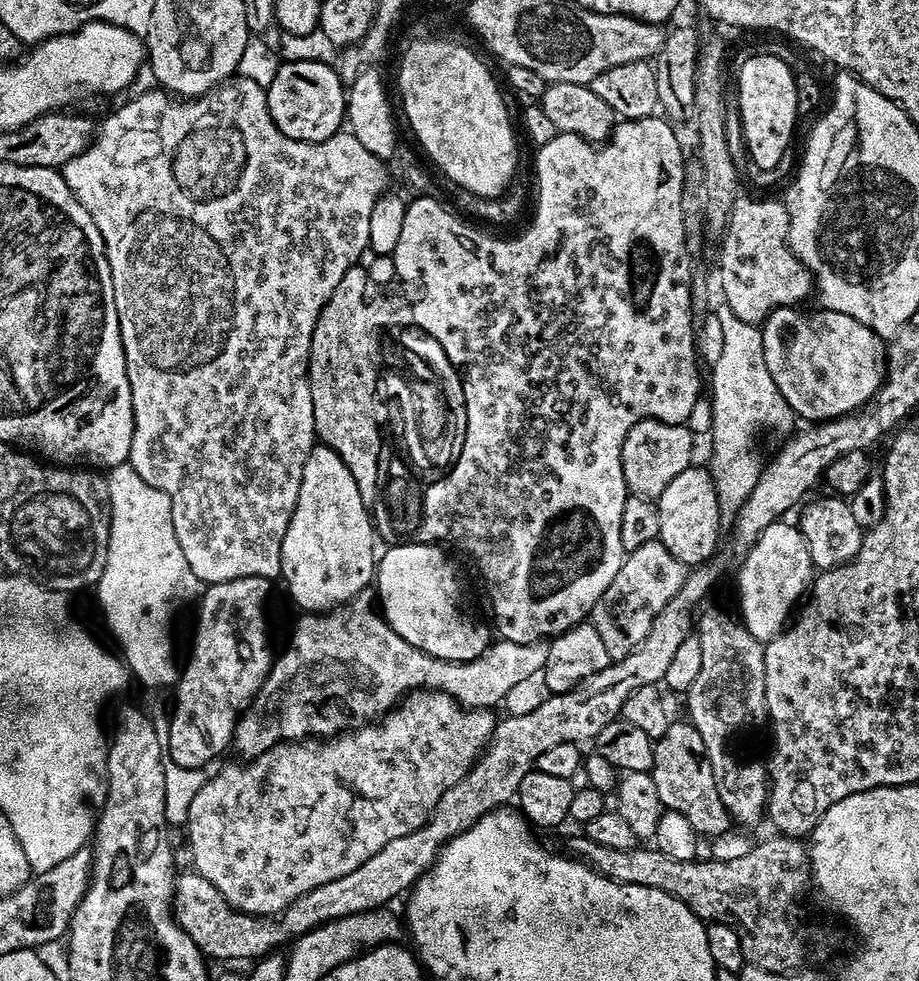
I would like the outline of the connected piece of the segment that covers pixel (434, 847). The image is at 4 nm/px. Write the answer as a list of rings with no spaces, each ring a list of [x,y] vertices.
[[[713,558],[706,564],[697,564],[685,575],[682,590],[678,590],[678,594],[670,598],[666,606],[662,606],[662,614],[654,618],[650,634],[646,634],[644,641],[633,652],[626,654],[626,658],[609,663],[608,667],[568,692],[549,694],[542,706],[530,714],[505,715],[504,720],[497,723],[489,745],[462,782],[456,783],[443,794],[428,821],[418,830],[394,838],[356,870],[308,891],[276,917],[239,912],[226,902],[225,896],[216,886],[195,870],[179,873],[173,896],[176,923],[209,959],[257,960],[273,953],[284,942],[297,940],[330,921],[349,917],[350,914],[373,912],[389,905],[390,900],[409,891],[421,874],[436,863],[441,849],[449,841],[472,828],[488,812],[509,805],[517,797],[524,776],[535,769],[539,754],[561,742],[575,744],[584,740],[595,741],[598,733],[606,730],[606,726],[610,726],[610,722],[623,713],[624,703],[638,689],[651,684],[659,685],[663,681],[666,669],[681,643],[693,635],[698,609],[705,603],[703,600],[711,594],[712,587],[719,582],[724,572],[718,561]]]

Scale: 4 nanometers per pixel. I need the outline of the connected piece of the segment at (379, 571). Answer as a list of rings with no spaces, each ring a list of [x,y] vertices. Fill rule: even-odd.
[[[439,543],[396,544],[393,548],[383,549],[379,557],[374,577],[374,592],[378,597],[384,621],[391,626],[410,646],[430,654],[434,658],[453,660],[459,664],[463,660],[474,660],[488,649],[490,637],[488,628],[476,617],[476,608],[468,597],[462,581],[456,577],[452,560],[443,552]]]

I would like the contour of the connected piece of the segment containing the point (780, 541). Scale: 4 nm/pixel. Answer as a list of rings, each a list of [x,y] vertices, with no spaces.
[[[777,522],[762,530],[756,545],[743,553],[744,565],[736,576],[736,592],[740,595],[739,619],[761,642],[772,640],[784,631],[798,601],[809,591],[814,579],[807,539],[795,523],[784,523],[788,522]]]

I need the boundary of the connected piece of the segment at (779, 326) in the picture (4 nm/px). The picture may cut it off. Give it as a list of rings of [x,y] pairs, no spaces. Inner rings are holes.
[[[796,306],[778,307],[760,326],[763,361],[766,362],[767,372],[799,419],[806,419],[804,421],[813,424],[851,415],[875,399],[876,392],[887,376],[885,341],[864,323],[858,322],[856,316],[825,308],[818,308],[816,312],[804,310]]]

